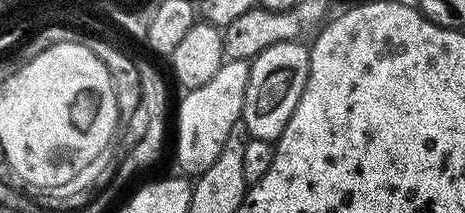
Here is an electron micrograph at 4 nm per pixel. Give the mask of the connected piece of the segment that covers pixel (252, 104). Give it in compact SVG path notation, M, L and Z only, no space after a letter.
M296 39L276 43L271 45L271 49L263 49L263 53L256 55L250 62L241 122L252 138L276 141L283 133L287 121L291 121L291 113L295 113L299 97L303 97L309 76L309 47L303 44Z

